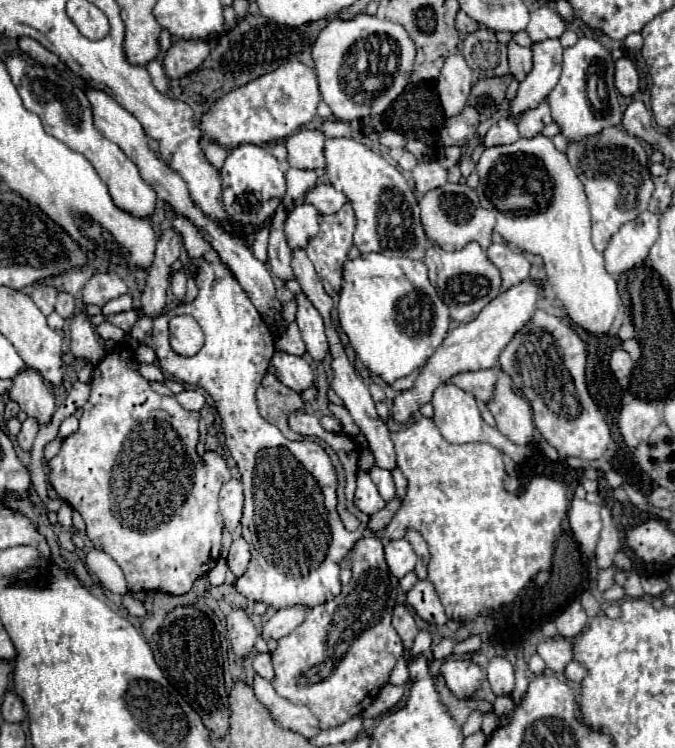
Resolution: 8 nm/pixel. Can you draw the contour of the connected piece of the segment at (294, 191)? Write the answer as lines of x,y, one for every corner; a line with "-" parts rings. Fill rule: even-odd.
289,169
285,173
287,179
287,195
285,195
285,203
293,203
305,197
305,193
309,189
315,187
317,183
317,173
315,171
303,171
303,169

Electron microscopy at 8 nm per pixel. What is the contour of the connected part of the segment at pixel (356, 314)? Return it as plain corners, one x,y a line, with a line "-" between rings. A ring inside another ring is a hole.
365,253
345,263
343,289
337,311
339,325
349,337
349,343
355,349
357,357
371,373
379,375
387,385
393,385
393,381
407,377
417,367
421,367
443,343
451,323
447,305
441,301
439,293
427,279
425,263
407,257
385,257
381,253

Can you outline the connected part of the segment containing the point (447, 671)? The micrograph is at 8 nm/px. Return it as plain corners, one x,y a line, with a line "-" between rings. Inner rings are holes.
449,657
441,665
441,675
445,679
447,689
457,697
457,699
471,699
475,691
481,689
485,675
483,669
463,657

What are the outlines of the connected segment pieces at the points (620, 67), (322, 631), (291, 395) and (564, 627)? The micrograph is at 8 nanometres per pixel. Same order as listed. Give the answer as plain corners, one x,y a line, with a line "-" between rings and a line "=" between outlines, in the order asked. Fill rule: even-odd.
621,57
615,61
615,87
623,97
631,97
639,89
639,75
631,59
=
375,535
355,541
351,571
351,581
343,585
341,593
325,605
313,607
293,633
277,641
273,653
273,687
291,703
309,707
321,731
339,727
351,717
361,715
389,681
391,669
405,653
391,625
397,579
389,573
383,543
=
267,373
257,389
257,407
267,421
275,423
285,437
293,439
293,431
287,425
287,415
303,407
303,399
293,389
281,385
275,375
=
573,601
557,619
557,633
565,639
577,637
587,627
587,613
579,601

